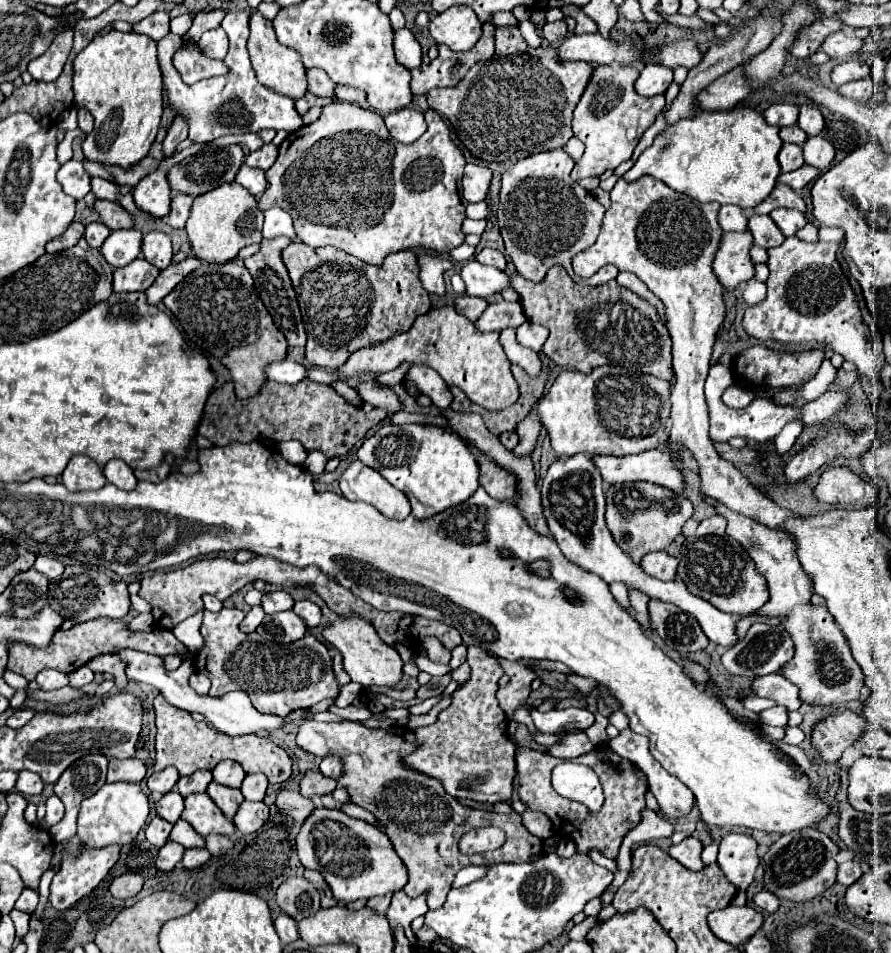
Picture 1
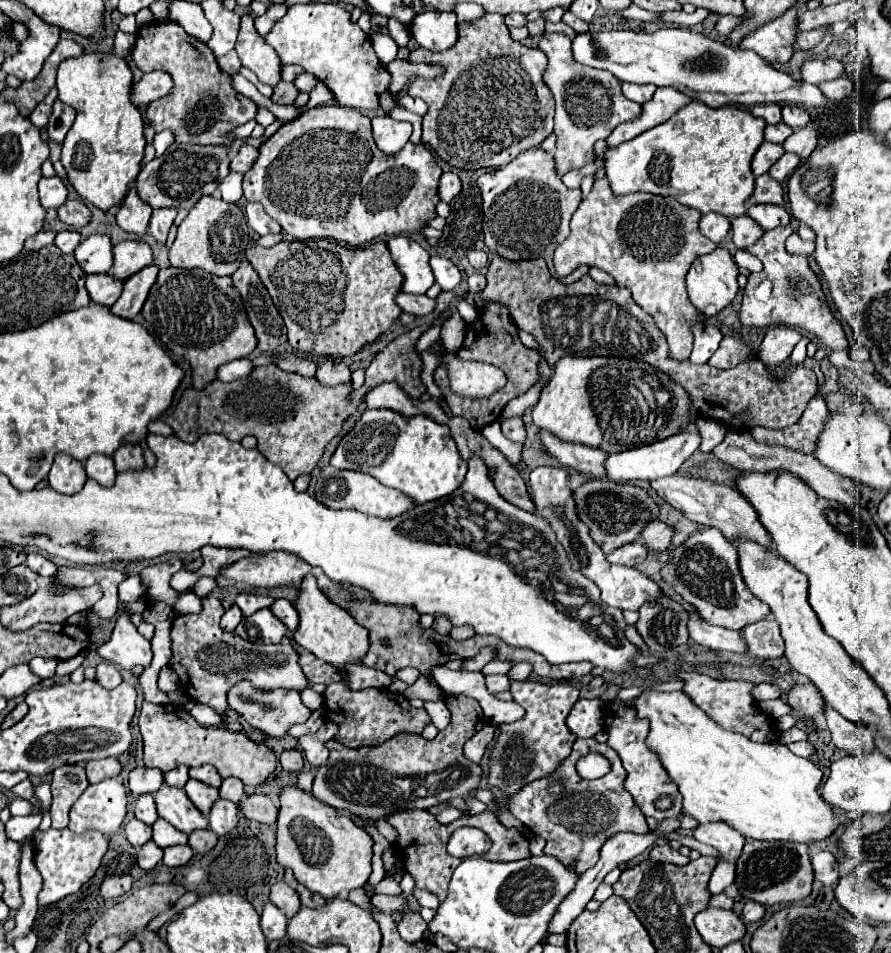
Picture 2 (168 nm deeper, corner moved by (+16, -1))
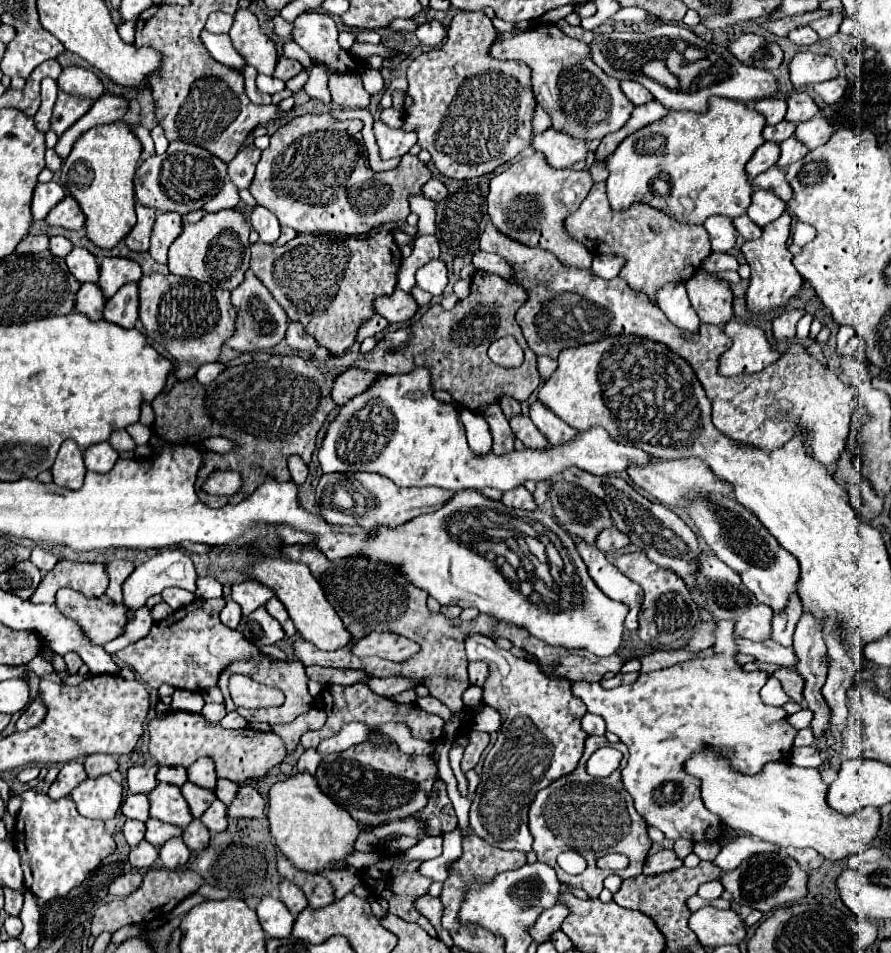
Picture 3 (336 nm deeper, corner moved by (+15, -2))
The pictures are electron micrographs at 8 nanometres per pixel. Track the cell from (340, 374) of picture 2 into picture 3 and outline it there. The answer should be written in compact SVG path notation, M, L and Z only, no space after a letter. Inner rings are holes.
M289 322L287 344L289 344L293 350L307 352L309 356L313 356L313 358L317 358L317 360L329 360L329 358L331 358L331 352L325 350L323 346L317 346L315 338L309 336L309 334L305 332L305 328L299 326L299 324L295 324L295 322Z

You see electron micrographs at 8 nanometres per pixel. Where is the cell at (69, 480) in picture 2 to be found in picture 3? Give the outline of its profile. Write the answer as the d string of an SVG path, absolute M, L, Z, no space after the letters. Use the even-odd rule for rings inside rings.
M65 440L61 444L51 472L53 472L53 482L61 488L79 490L83 486L87 468L83 462L83 452L77 448L73 440Z

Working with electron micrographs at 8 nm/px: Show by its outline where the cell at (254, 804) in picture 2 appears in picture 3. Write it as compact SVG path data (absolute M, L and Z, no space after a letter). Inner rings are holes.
M241 786L237 798L227 808L229 818L265 818L265 800L251 786Z

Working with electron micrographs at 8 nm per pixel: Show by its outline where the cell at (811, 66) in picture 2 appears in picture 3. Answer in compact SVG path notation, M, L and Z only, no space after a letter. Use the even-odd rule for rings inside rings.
M813 52L797 54L789 64L789 72L795 88L807 86L807 84L819 84L839 76L835 68L835 60L831 56L819 56Z

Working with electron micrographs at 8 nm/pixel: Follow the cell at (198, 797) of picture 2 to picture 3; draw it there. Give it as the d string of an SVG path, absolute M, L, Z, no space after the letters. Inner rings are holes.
M185 782L185 784L181 786L181 792L183 792L183 796L185 796L185 800L187 800L189 808L191 808L191 814L193 814L195 818L201 818L201 814L203 814L203 812L211 806L211 802L217 798L217 796L213 794L213 790L205 790L205 788L201 788L201 786L193 784L193 782Z

